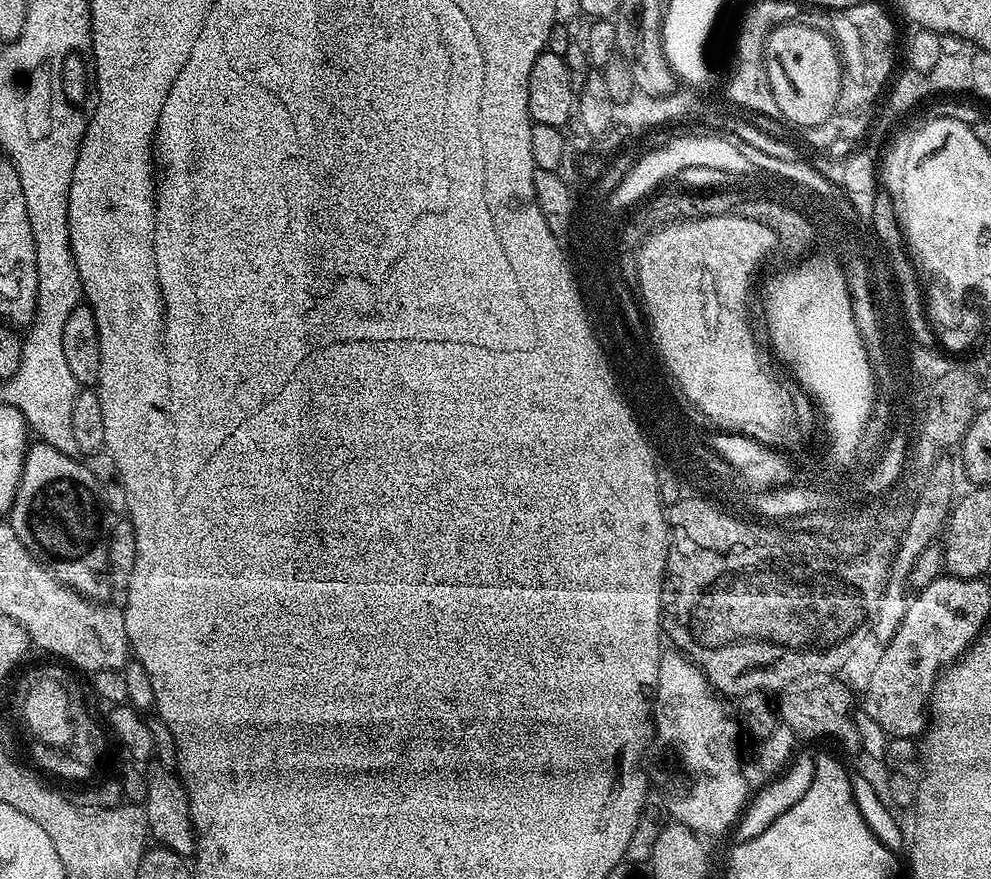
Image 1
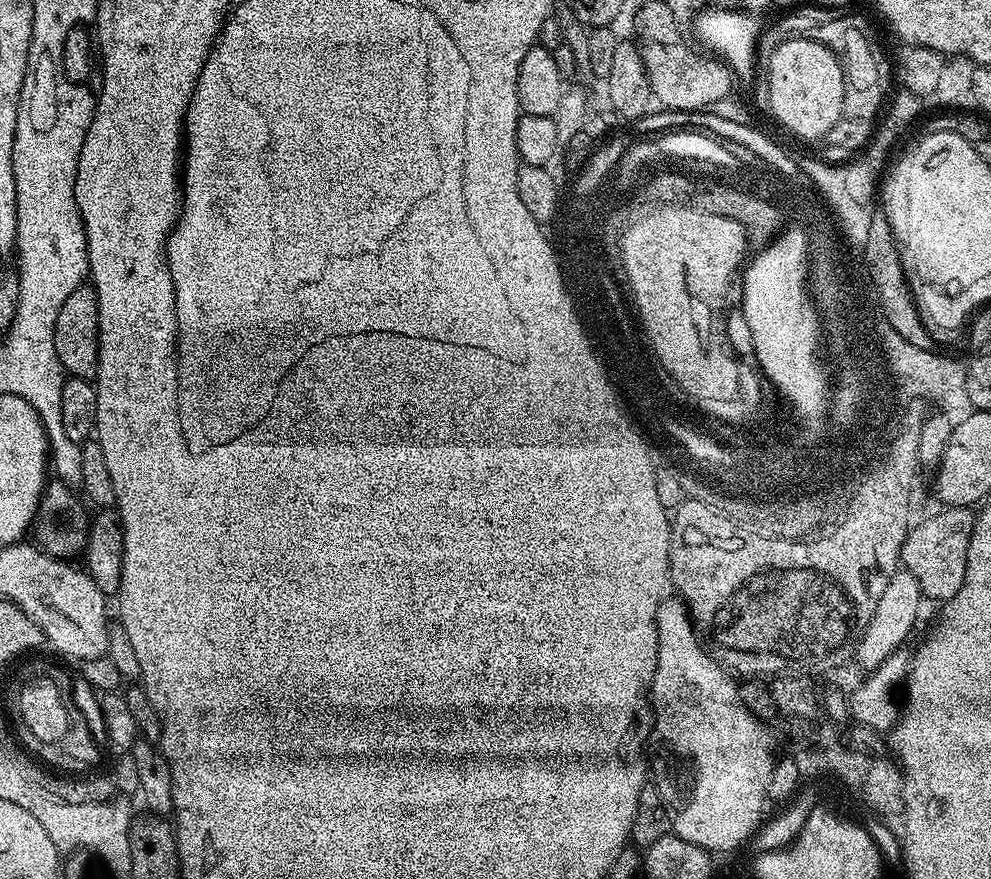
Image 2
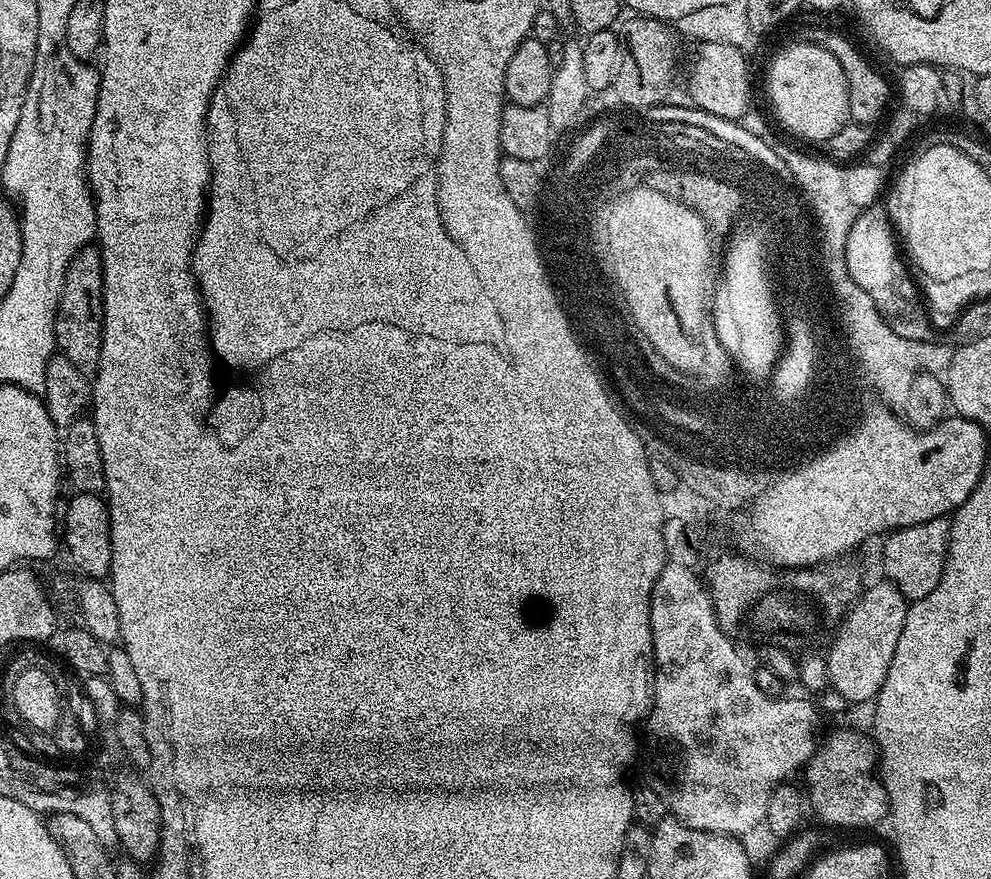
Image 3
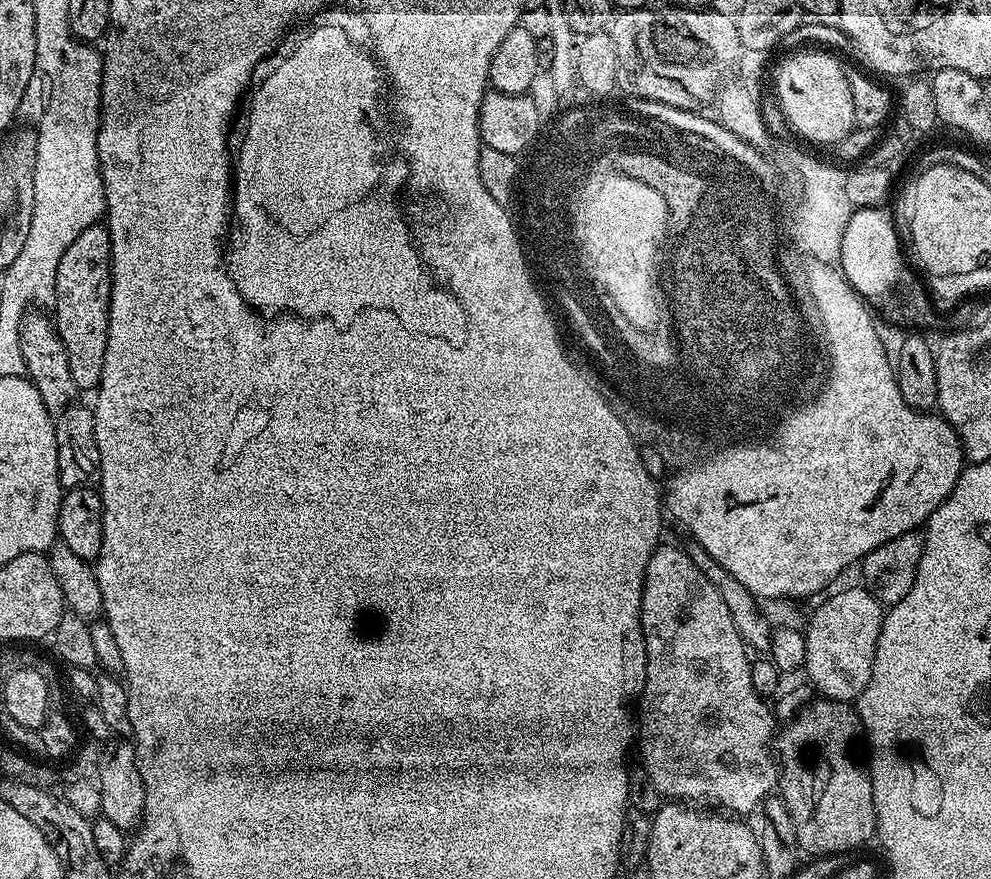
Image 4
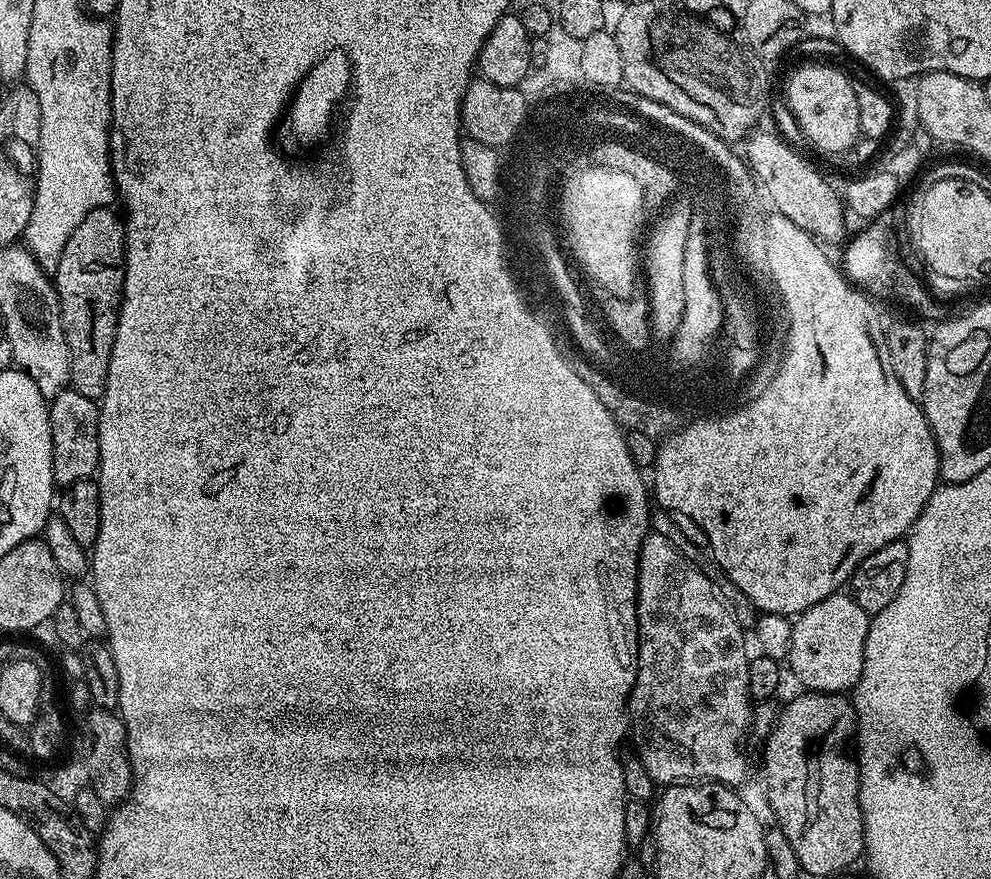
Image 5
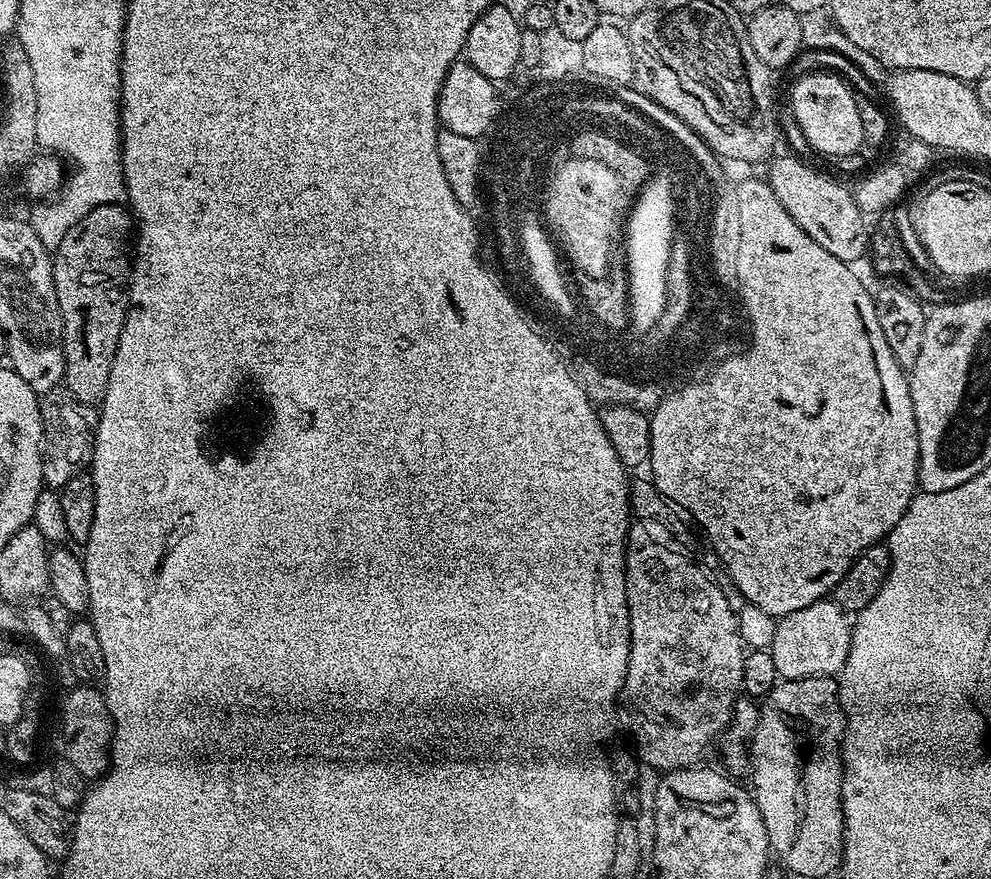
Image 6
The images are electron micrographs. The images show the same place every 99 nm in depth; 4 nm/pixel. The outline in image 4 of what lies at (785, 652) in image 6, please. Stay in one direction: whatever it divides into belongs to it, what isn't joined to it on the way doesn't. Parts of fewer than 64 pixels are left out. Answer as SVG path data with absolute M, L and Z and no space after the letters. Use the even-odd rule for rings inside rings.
M867 587L848 588L845 592L836 592L816 613L812 616L808 628L804 632L806 642L806 658L804 659L803 671L808 672L812 684L817 688L821 697L830 700L842 700L855 702L860 699L862 690L870 682L870 674L874 670L874 654L878 646L878 634L882 630L882 622L886 611L885 605L881 604Z

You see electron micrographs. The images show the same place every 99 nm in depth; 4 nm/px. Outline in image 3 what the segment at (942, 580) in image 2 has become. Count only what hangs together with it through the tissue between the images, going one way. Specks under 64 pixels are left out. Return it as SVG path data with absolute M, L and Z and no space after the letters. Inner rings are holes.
M947 519L931 520L909 528L898 528L883 541L884 549L880 552L880 564L884 567L883 579L893 584L905 600L915 602L926 598L926 594L938 586L944 573L944 561L948 558L949 527Z

